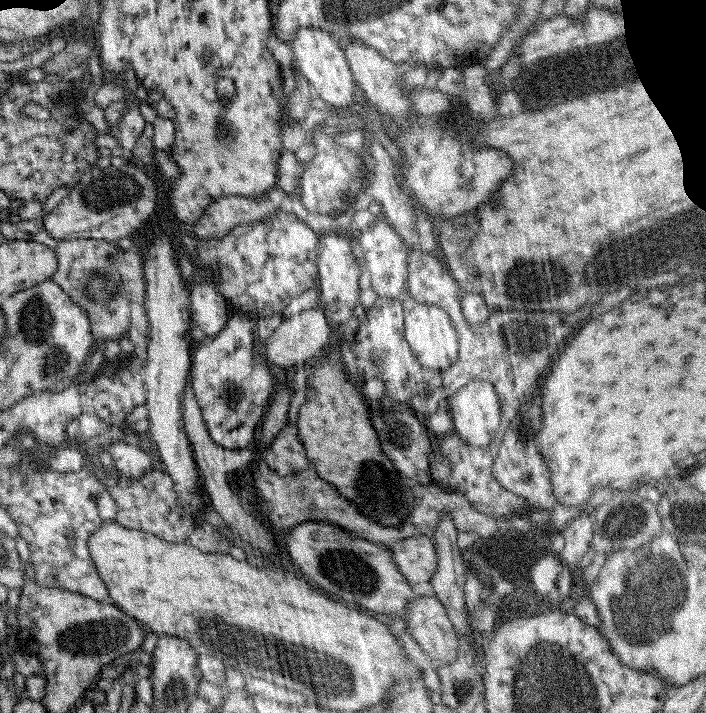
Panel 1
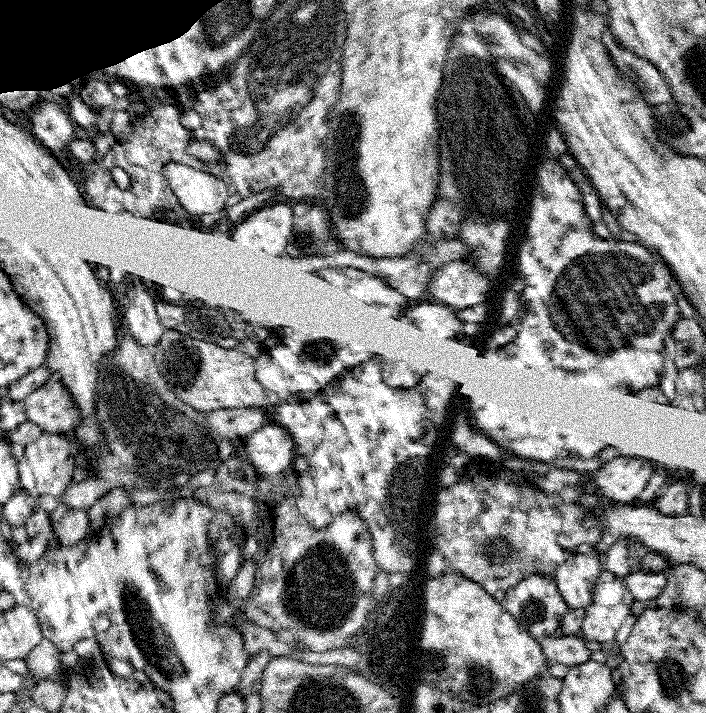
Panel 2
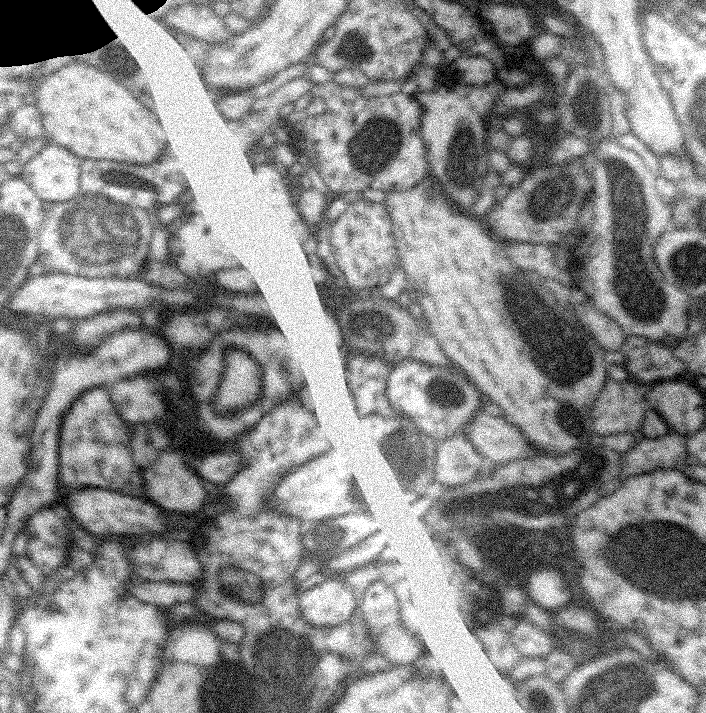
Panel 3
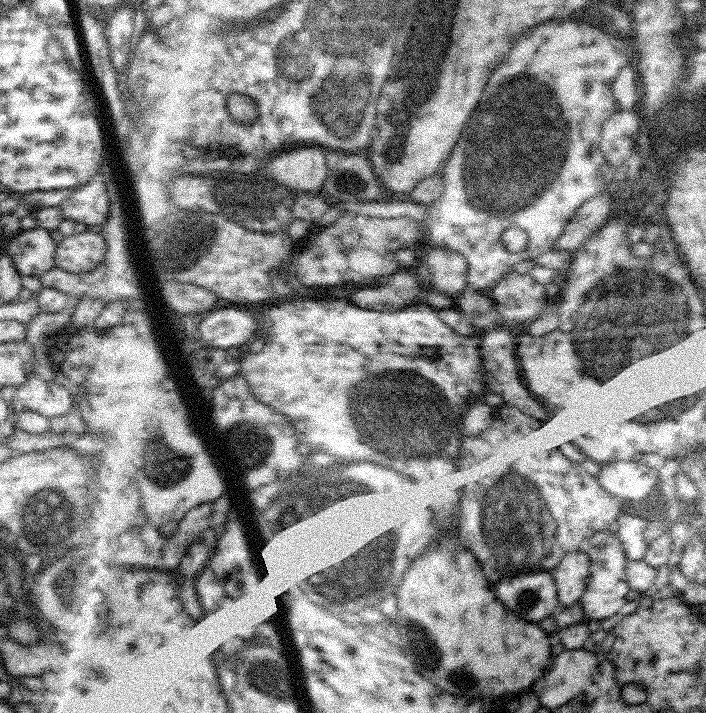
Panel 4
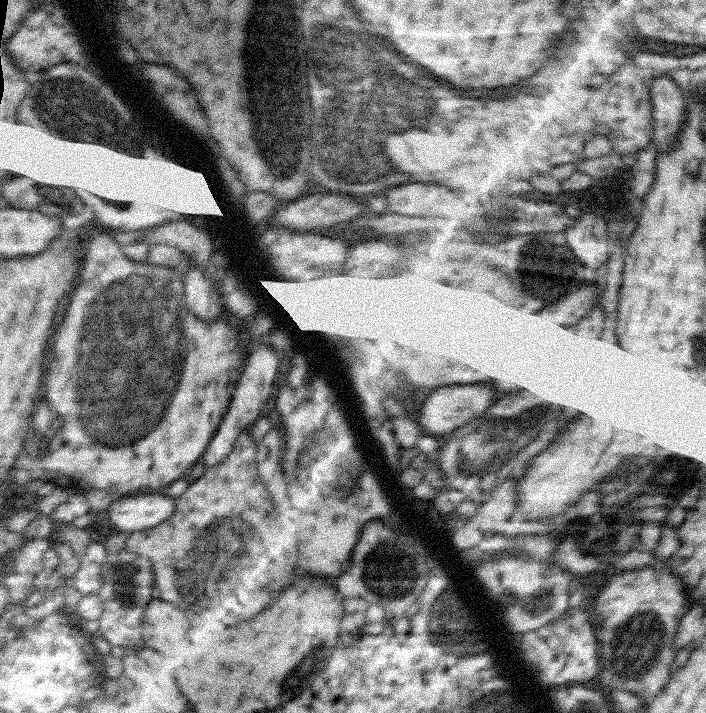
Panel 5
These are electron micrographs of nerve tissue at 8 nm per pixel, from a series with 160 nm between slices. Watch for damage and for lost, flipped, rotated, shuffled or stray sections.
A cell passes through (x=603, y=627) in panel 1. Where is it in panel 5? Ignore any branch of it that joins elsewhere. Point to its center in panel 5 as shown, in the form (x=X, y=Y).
(x=684, y=0)

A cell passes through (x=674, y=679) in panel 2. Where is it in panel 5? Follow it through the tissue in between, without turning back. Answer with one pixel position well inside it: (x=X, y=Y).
(x=44, y=669)

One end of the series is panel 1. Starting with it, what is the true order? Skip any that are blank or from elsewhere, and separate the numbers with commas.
1, 3, 5, 4, 2

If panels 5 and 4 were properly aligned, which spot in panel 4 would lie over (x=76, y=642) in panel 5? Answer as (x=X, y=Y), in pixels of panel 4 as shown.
(x=646, y=608)

